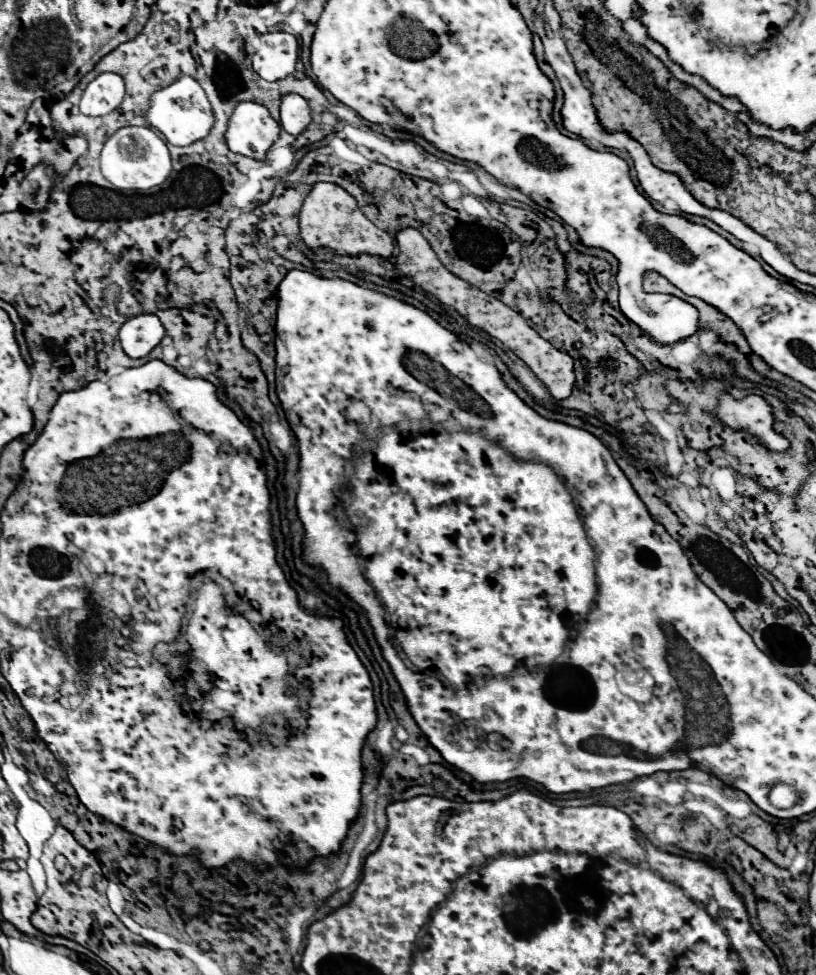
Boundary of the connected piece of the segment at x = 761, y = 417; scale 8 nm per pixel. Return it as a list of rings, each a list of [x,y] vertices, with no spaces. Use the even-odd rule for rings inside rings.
[[[722,393],[714,415],[720,423],[732,427],[734,431],[746,431],[756,437],[766,449],[782,453],[790,449],[790,439],[774,431],[774,411],[772,405],[760,395],[748,395],[744,399],[734,399],[730,393]]]

